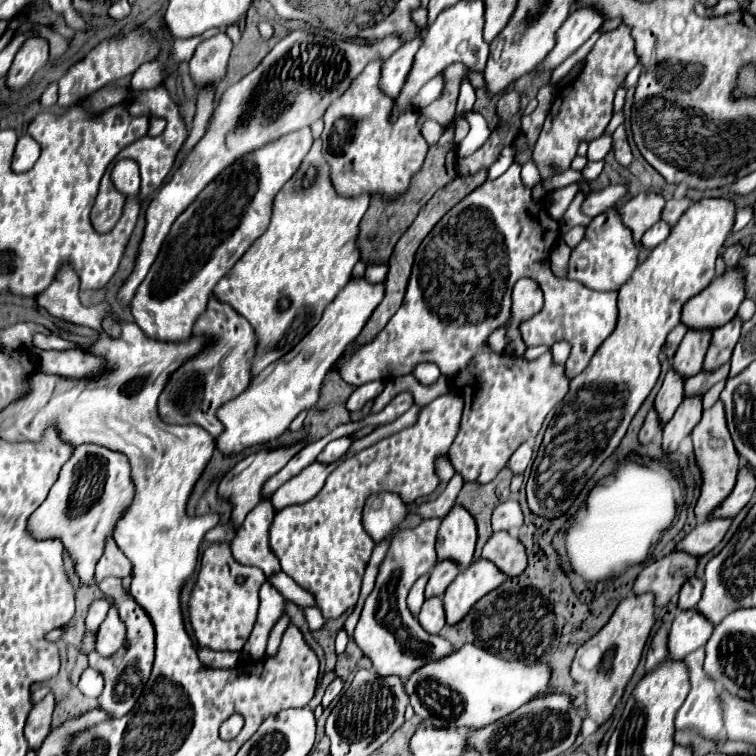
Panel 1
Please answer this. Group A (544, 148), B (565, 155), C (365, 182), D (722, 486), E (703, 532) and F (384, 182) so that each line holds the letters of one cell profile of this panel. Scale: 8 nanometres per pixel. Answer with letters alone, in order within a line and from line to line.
A B
C F
D
E

